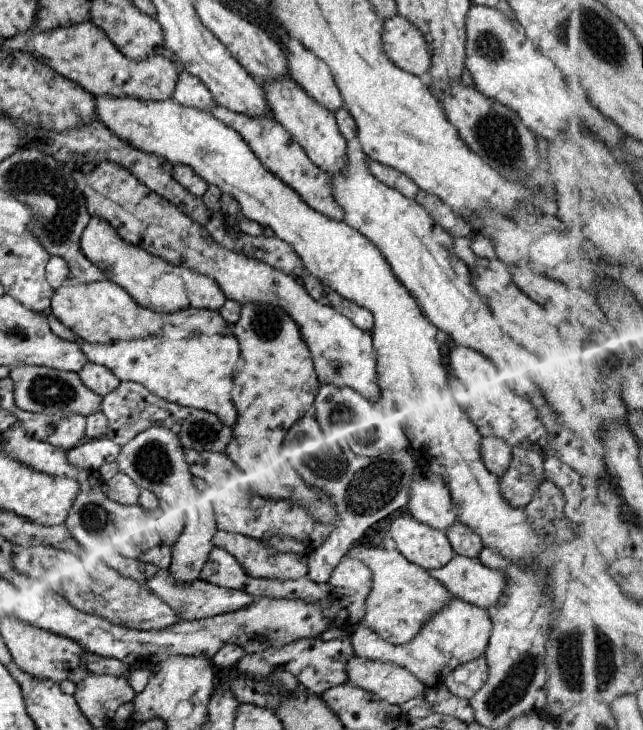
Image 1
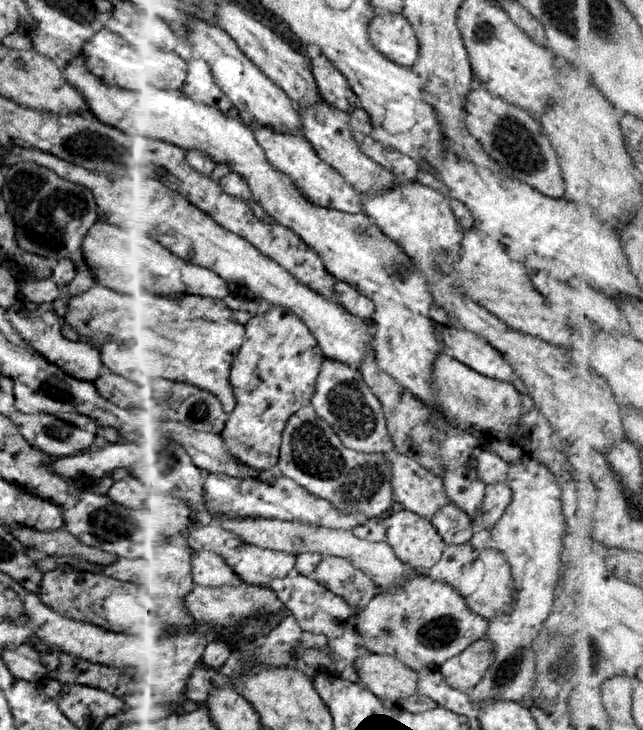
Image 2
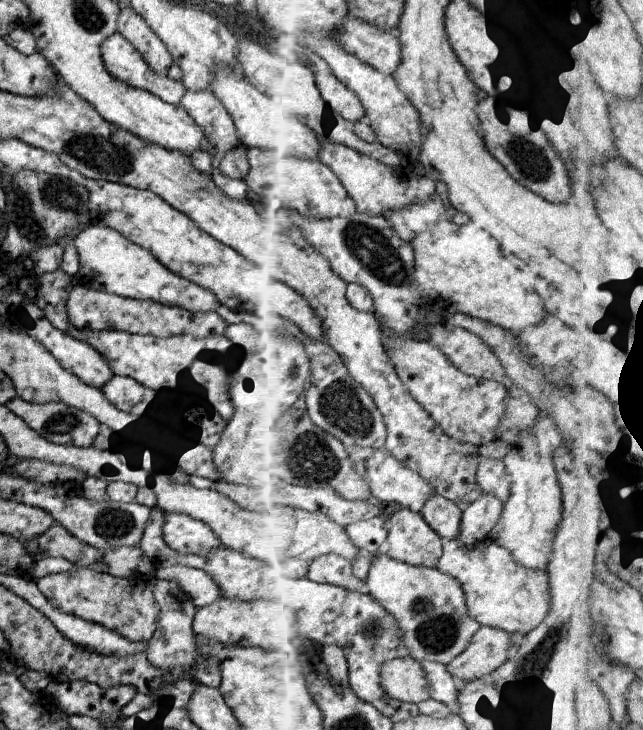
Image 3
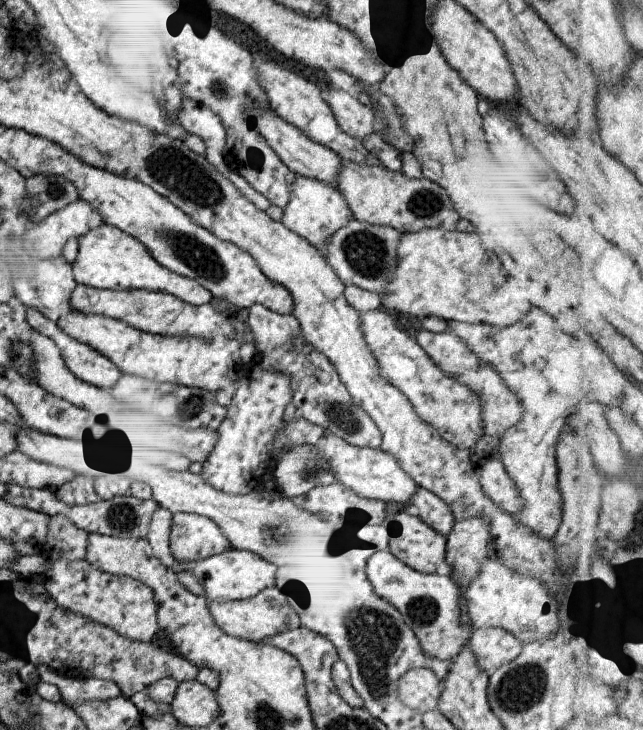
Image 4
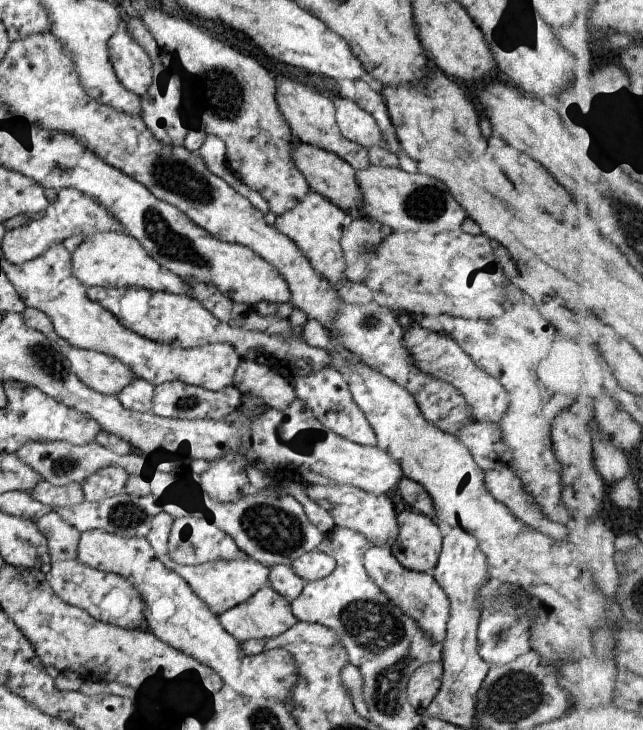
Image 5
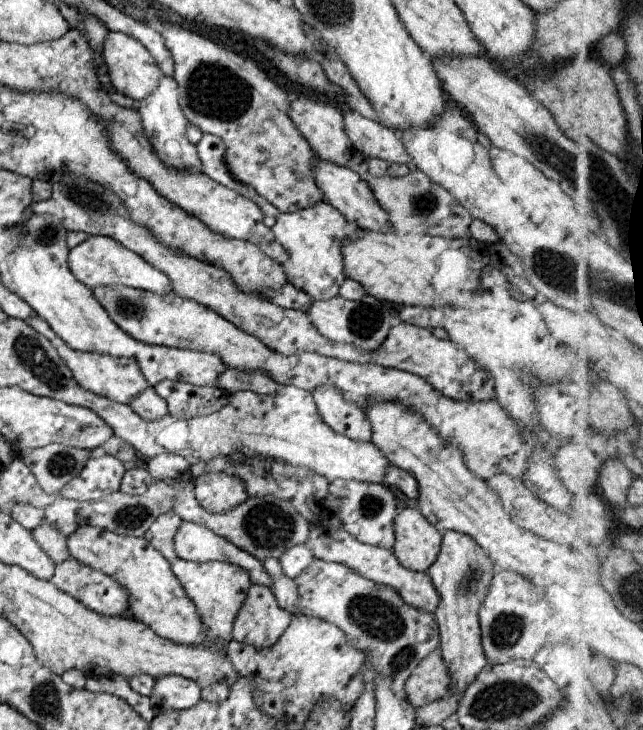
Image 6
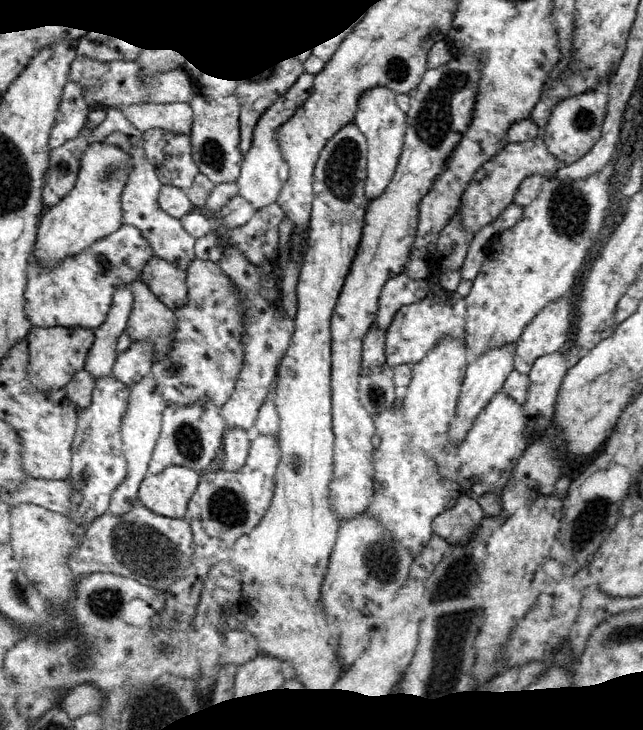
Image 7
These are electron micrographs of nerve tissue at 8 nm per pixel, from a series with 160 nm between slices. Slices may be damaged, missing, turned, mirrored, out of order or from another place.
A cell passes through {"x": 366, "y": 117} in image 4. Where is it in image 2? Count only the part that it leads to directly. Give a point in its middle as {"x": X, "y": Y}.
{"x": 330, "y": 84}

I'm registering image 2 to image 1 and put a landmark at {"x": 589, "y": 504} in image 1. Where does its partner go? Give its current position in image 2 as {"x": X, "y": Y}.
{"x": 582, "y": 500}

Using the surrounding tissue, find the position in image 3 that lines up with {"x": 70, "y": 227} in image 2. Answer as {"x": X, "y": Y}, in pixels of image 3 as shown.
{"x": 70, "y": 226}

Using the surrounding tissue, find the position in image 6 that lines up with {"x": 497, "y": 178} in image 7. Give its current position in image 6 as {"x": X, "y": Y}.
{"x": 171, "y": 157}

